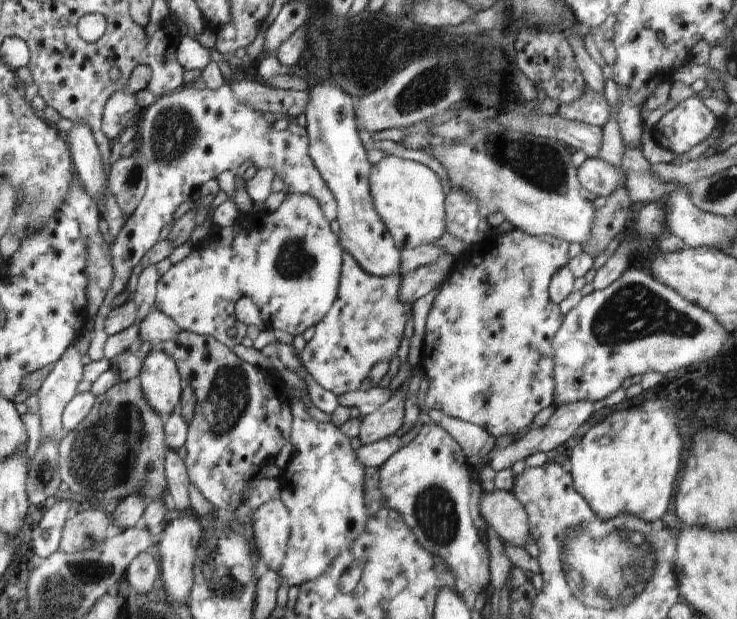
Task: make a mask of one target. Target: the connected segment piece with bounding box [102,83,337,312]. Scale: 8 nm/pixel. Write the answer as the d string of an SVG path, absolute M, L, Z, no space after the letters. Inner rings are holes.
M225 83L215 91L208 88L200 90L195 88L194 84L184 84L180 89L171 93L164 93L161 97L157 97L147 109L140 111L136 125L138 128L135 138L137 141L136 162L143 170L147 187L138 206L127 217L125 225L118 233L113 245L110 246L115 276L102 303L104 312L110 312L112 300L121 292L125 292L132 268L138 266L146 252L156 244L162 228L168 222L174 220L172 214L176 212L176 208L183 202L191 200L194 192L198 191L202 184L212 180L212 178L217 178L224 170L235 173L245 160L250 159L258 169L260 167L272 167L275 174L286 183L287 193L309 194L316 198L329 223L337 218L336 199L310 158L307 130L300 127L295 120L291 120L286 129L276 132L272 125L267 124L260 111L238 102L234 94L231 93L231 88Z

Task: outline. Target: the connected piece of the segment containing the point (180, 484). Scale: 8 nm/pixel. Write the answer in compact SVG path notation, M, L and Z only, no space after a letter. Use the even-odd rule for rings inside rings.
M168 449L165 456L165 475L168 493L175 504L175 512L182 514L191 511L191 503L195 499L192 495L192 484L188 478L184 459L176 451Z

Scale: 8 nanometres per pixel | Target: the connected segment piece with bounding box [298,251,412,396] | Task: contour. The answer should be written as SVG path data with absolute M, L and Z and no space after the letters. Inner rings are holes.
M346 251L342 253L342 260L336 300L314 326L314 336L298 355L310 376L336 396L359 389L374 364L390 363L397 356L412 313L412 306L399 299L400 275L377 277L367 273Z

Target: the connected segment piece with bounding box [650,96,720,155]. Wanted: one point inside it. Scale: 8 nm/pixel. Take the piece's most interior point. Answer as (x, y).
(690, 122)

